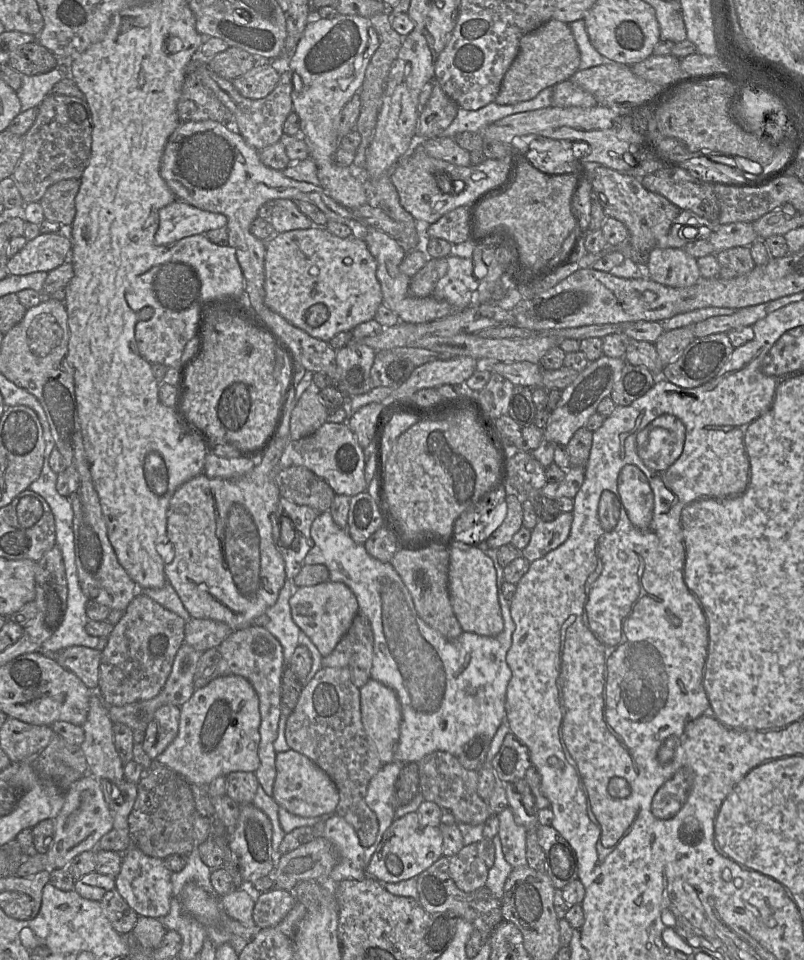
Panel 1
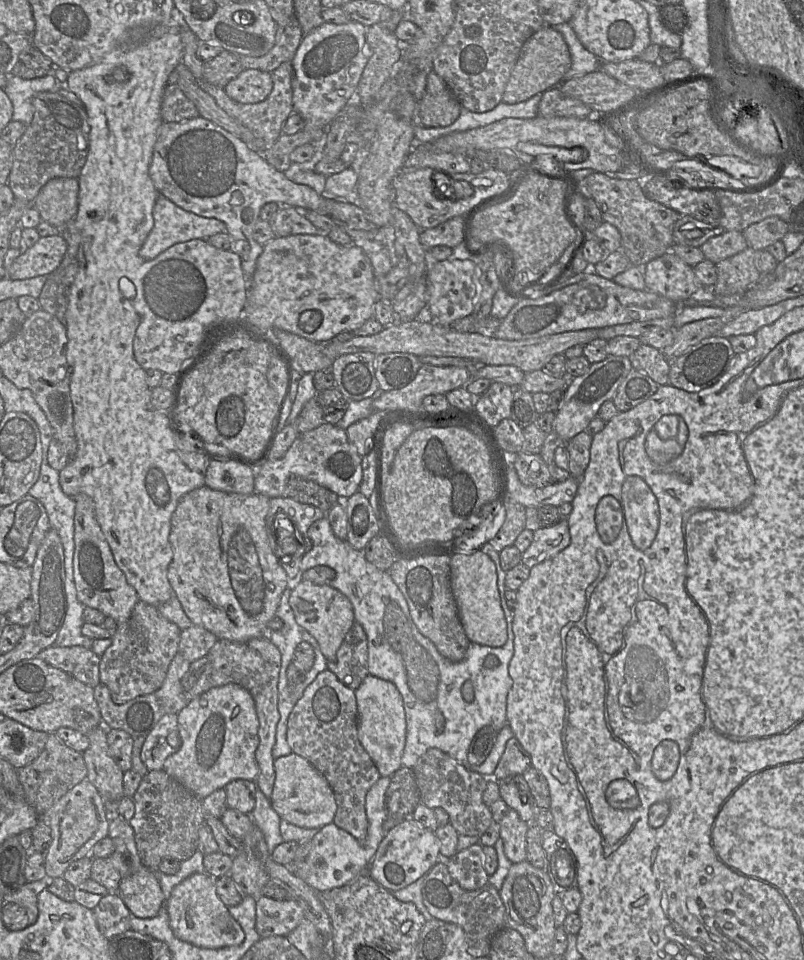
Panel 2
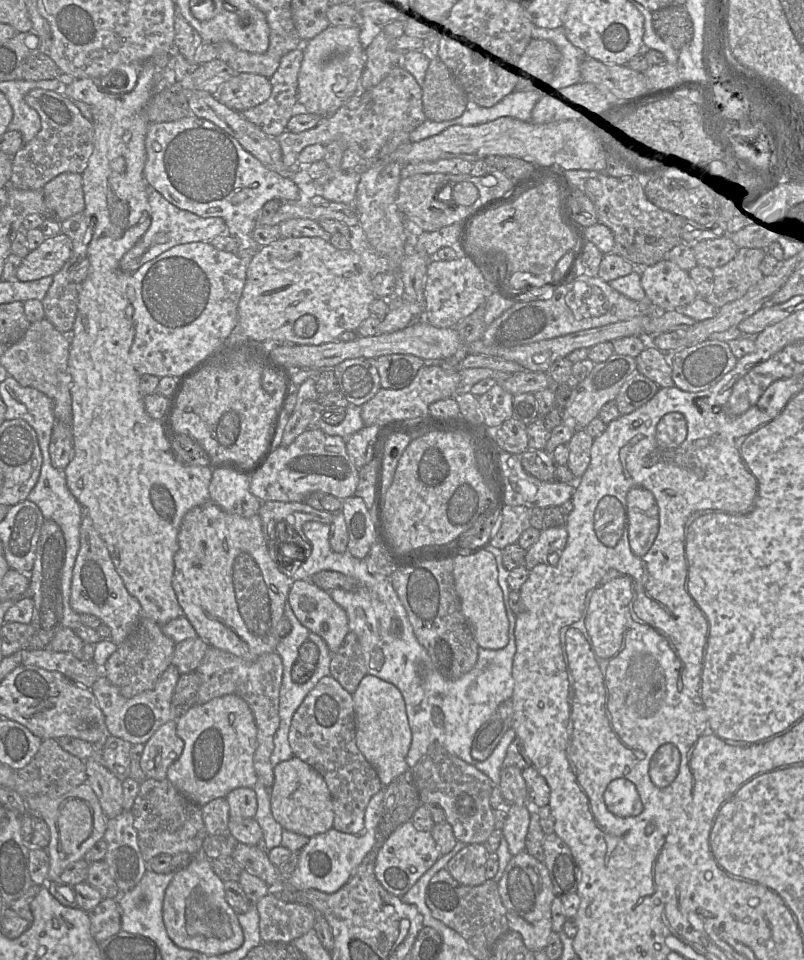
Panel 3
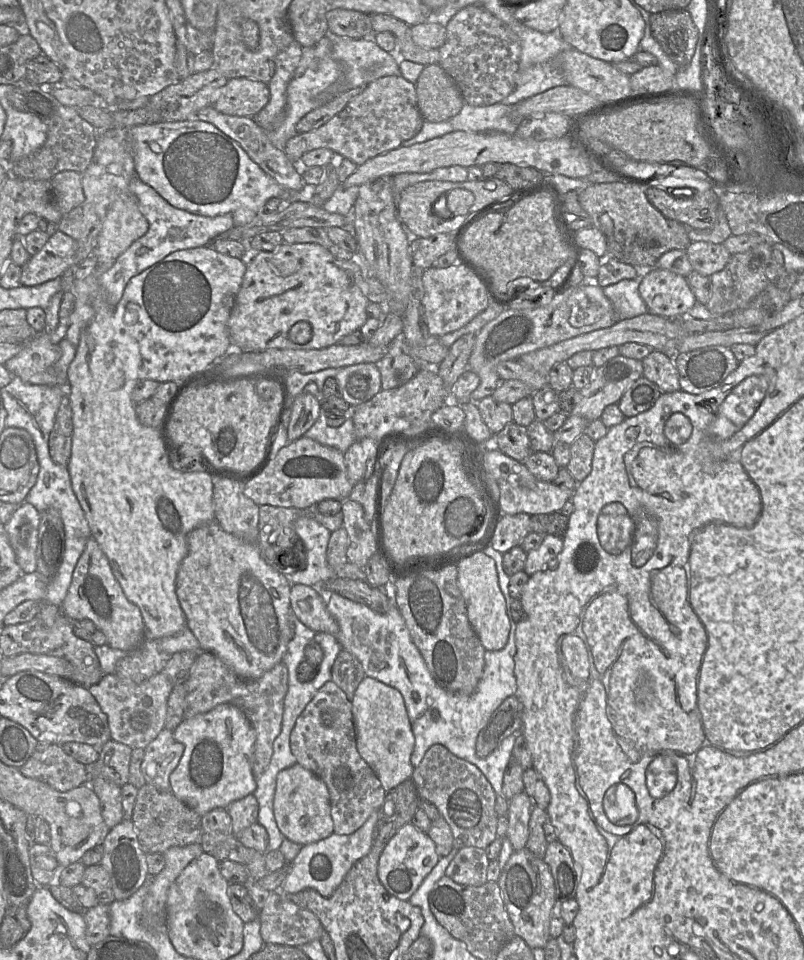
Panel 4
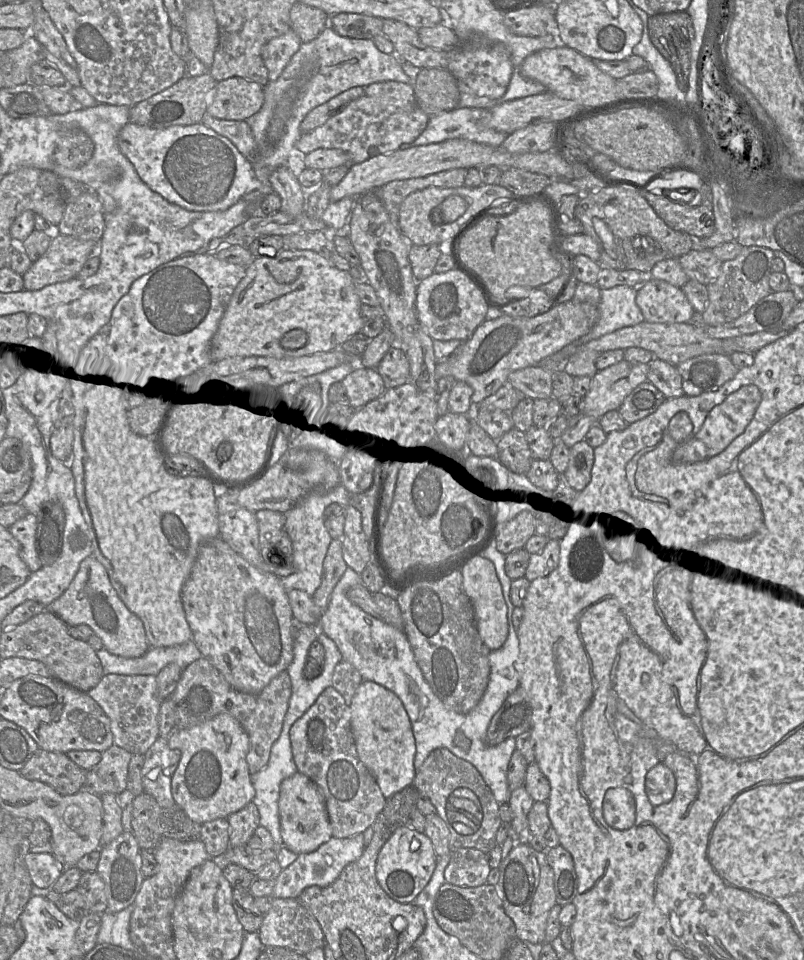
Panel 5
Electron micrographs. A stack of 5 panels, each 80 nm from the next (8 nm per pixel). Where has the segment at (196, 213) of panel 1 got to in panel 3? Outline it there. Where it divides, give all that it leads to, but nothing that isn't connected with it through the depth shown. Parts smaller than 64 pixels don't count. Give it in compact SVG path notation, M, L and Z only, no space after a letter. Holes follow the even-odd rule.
M147 185L147 193L151 209L151 224L146 233L122 257L119 264L122 272L135 272L142 265L174 246L192 242L211 242L216 236L227 233L228 228L222 218L203 218L190 211L182 210L171 204L156 189L149 185Z

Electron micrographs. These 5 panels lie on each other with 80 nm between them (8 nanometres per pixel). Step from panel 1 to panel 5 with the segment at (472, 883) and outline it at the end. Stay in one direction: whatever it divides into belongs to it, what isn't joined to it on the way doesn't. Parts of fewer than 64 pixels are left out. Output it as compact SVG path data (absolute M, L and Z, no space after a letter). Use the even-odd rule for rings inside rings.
M461 848L452 852L444 877L449 884L476 887L487 883L491 869L484 852L476 848Z

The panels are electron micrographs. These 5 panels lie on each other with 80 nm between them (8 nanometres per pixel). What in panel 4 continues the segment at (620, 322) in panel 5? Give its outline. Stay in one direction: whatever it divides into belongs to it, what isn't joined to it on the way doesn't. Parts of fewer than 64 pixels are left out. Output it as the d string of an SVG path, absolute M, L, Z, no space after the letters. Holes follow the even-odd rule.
M639 279L621 280L603 288L617 315L617 321L647 313L647 306L639 294Z

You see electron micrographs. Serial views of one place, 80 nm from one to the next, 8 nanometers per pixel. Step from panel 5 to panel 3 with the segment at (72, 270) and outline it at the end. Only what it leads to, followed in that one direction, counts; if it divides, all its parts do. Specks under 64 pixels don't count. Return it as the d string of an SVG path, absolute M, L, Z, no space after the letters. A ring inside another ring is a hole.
M67 235L46 237L22 259L16 272L17 280L24 282L53 276L69 259L71 251L72 241Z

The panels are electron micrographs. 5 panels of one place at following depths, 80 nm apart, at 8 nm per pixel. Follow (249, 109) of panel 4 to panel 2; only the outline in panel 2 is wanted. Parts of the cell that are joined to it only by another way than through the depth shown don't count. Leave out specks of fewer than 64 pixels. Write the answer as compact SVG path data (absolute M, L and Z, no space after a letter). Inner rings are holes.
M258 69L244 70L224 87L231 99L243 104L264 101L272 89L272 74Z

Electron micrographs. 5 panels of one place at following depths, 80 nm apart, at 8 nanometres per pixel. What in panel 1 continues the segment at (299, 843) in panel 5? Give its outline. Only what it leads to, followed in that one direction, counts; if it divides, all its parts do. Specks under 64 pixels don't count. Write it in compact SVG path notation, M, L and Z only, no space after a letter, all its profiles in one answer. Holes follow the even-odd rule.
M292 749L276 754L276 778L272 797L291 814L312 818L335 813L339 792L328 774L304 754Z

